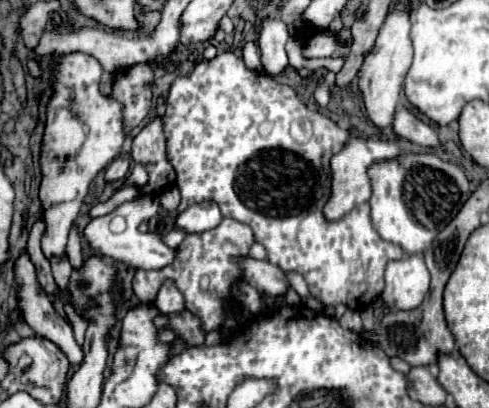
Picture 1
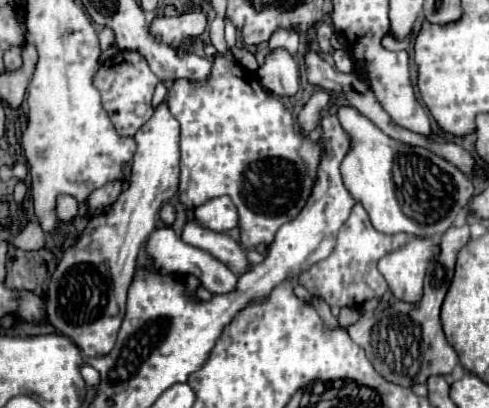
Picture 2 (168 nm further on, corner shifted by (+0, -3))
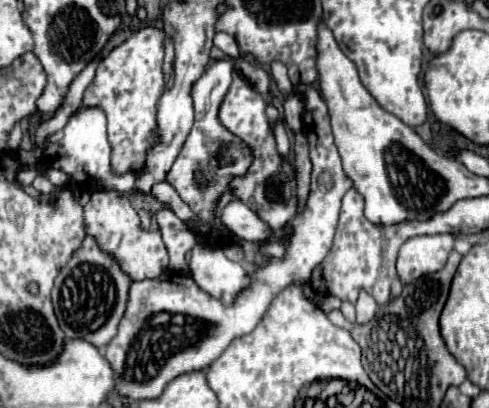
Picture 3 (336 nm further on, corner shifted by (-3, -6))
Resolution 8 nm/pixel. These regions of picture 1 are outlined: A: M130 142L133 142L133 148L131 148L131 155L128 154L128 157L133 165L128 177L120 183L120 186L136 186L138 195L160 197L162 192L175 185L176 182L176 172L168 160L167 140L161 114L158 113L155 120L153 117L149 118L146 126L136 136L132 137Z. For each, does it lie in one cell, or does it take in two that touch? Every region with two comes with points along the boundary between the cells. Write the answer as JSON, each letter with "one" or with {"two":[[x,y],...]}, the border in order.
{"A":{"two":[[133,164],[135,162],[140,163],[147,175],[146,181],[140,189]]}}

